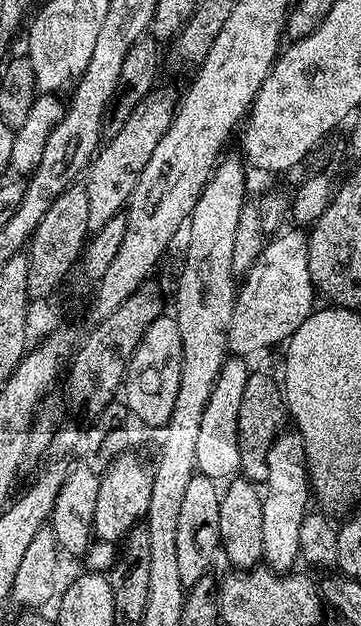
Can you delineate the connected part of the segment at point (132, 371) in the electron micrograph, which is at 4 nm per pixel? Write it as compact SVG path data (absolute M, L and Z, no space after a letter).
M161 316L154 320L129 362L122 385L122 401L127 413L137 418L137 423L145 422L156 428L162 428L168 423L170 412L174 412L174 400L178 400L183 359L182 332L178 332L175 317Z

